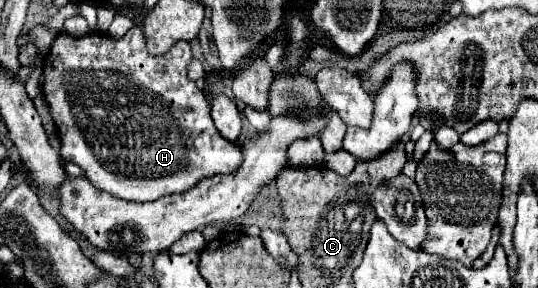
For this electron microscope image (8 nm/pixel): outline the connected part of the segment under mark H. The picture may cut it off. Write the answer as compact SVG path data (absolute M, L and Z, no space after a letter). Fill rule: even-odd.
M132 27L120 39L112 39L106 33L88 33L84 37L72 37L68 33L58 33L54 43L52 43L52 47L50 47L50 51L48 51L48 55L44 57L44 87L42 87L42 91L44 91L44 99L48 101L52 119L56 123L56 127L58 127L58 137L60 137L60 143L62 143L60 157L64 161L80 165L84 169L88 181L96 189L102 189L102 191L106 191L106 193L110 193L114 197L128 199L128 201L154 201L154 199L164 197L164 195L188 191L190 187L194 187L204 177L212 177L212 175L218 175L218 173L234 173L242 163L242 151L240 151L240 147L236 147L236 143L226 141L218 133L218 129L214 129L214 121L210 117L210 101L208 101L208 97L186 75L186 65L190 63L190 59L192 59L190 43L186 43L186 41L178 41L166 55L152 57L148 53L148 49L146 49L144 31L140 27Z

